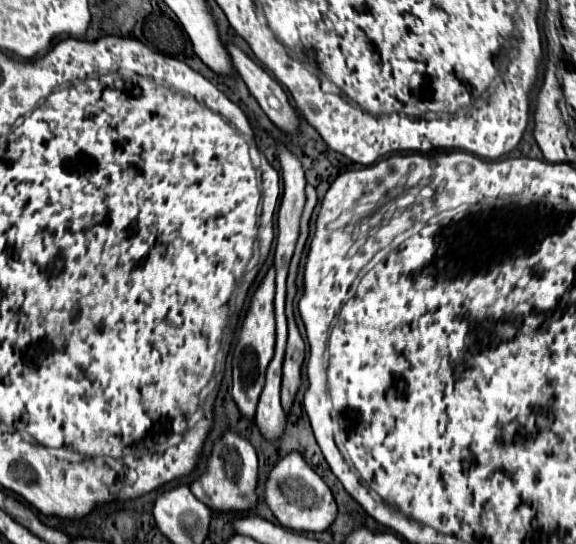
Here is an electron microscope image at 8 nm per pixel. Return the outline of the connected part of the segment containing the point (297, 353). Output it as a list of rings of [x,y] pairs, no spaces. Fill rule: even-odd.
[[[295,318],[289,320],[289,340],[287,340],[287,354],[285,354],[285,364],[283,364],[283,388],[281,388],[281,402],[283,410],[289,414],[295,394],[301,388],[301,366],[305,360],[305,342],[297,330]]]

